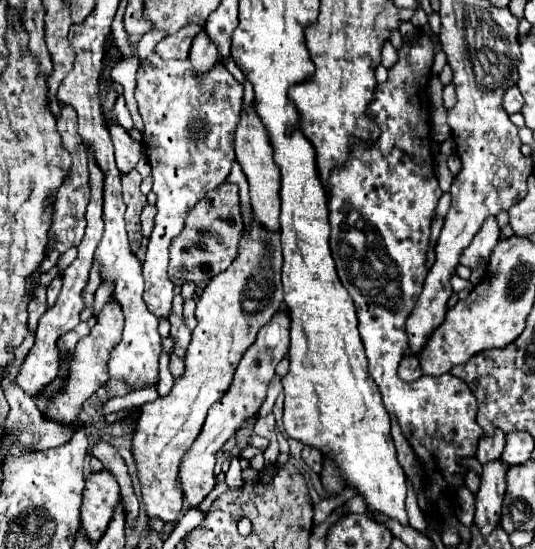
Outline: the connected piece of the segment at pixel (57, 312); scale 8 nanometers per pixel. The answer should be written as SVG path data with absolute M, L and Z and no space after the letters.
M88 158L88 168L90 168L90 188L92 188L92 198L86 210L86 234L84 240L78 246L78 256L76 260L62 272L62 290L58 294L58 300L54 306L50 306L44 316L38 322L38 330L36 330L36 340L34 346L30 348L28 356L24 358L24 364L20 366L20 374L16 376L16 384L32 398L36 398L56 376L60 370L60 358L58 358L58 346L56 340L72 330L78 322L80 322L80 312L84 308L84 300L82 300L82 292L88 284L88 272L94 260L94 250L100 244L100 238L104 234L104 220L102 220L102 186L104 186L104 174L100 174L100 168L96 166L96 162L92 162L92 158Z

